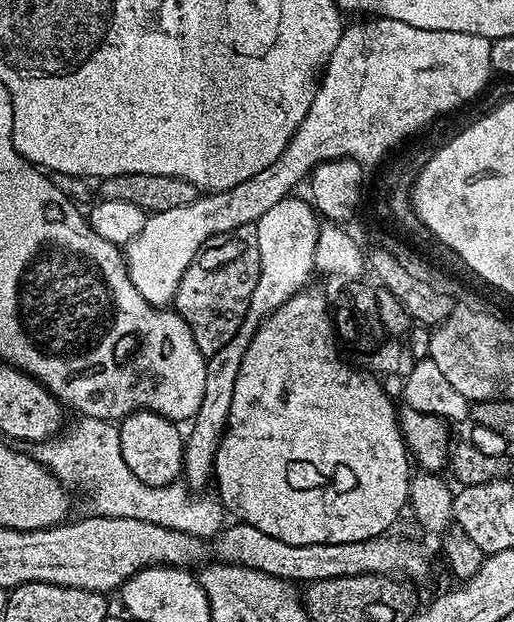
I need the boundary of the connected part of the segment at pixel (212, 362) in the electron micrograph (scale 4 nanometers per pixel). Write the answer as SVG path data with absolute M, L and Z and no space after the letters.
M297 195L286 196L272 210L264 210L264 214L253 225L256 234L256 242L260 250L260 270L256 290L252 290L250 305L246 311L244 322L236 334L232 334L232 342L228 342L216 354L206 357L206 369L204 370L204 399L200 402L200 410L196 410L194 419L189 425L190 433L187 431L184 436L184 447L182 450L182 470L184 480L187 485L194 488L202 488L206 483L214 480L214 459L218 453L218 447L222 441L222 433L226 430L226 425L230 422L230 411L232 410L232 393L236 390L236 377L240 374L244 354L252 342L254 332L262 325L262 321L267 320L271 314L277 310L288 298L292 298L296 293L303 291L310 280L310 275L315 275L314 258L318 249L318 229L320 219L314 211L315 205L309 199L297 200Z

